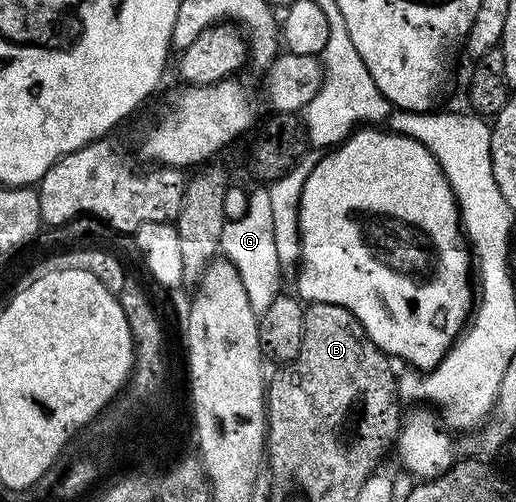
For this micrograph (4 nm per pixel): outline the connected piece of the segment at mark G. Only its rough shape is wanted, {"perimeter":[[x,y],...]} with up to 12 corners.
{"perimeter":[[258,185],[226,221],[219,250],[238,269],[253,309],[284,283],[271,193]]}

